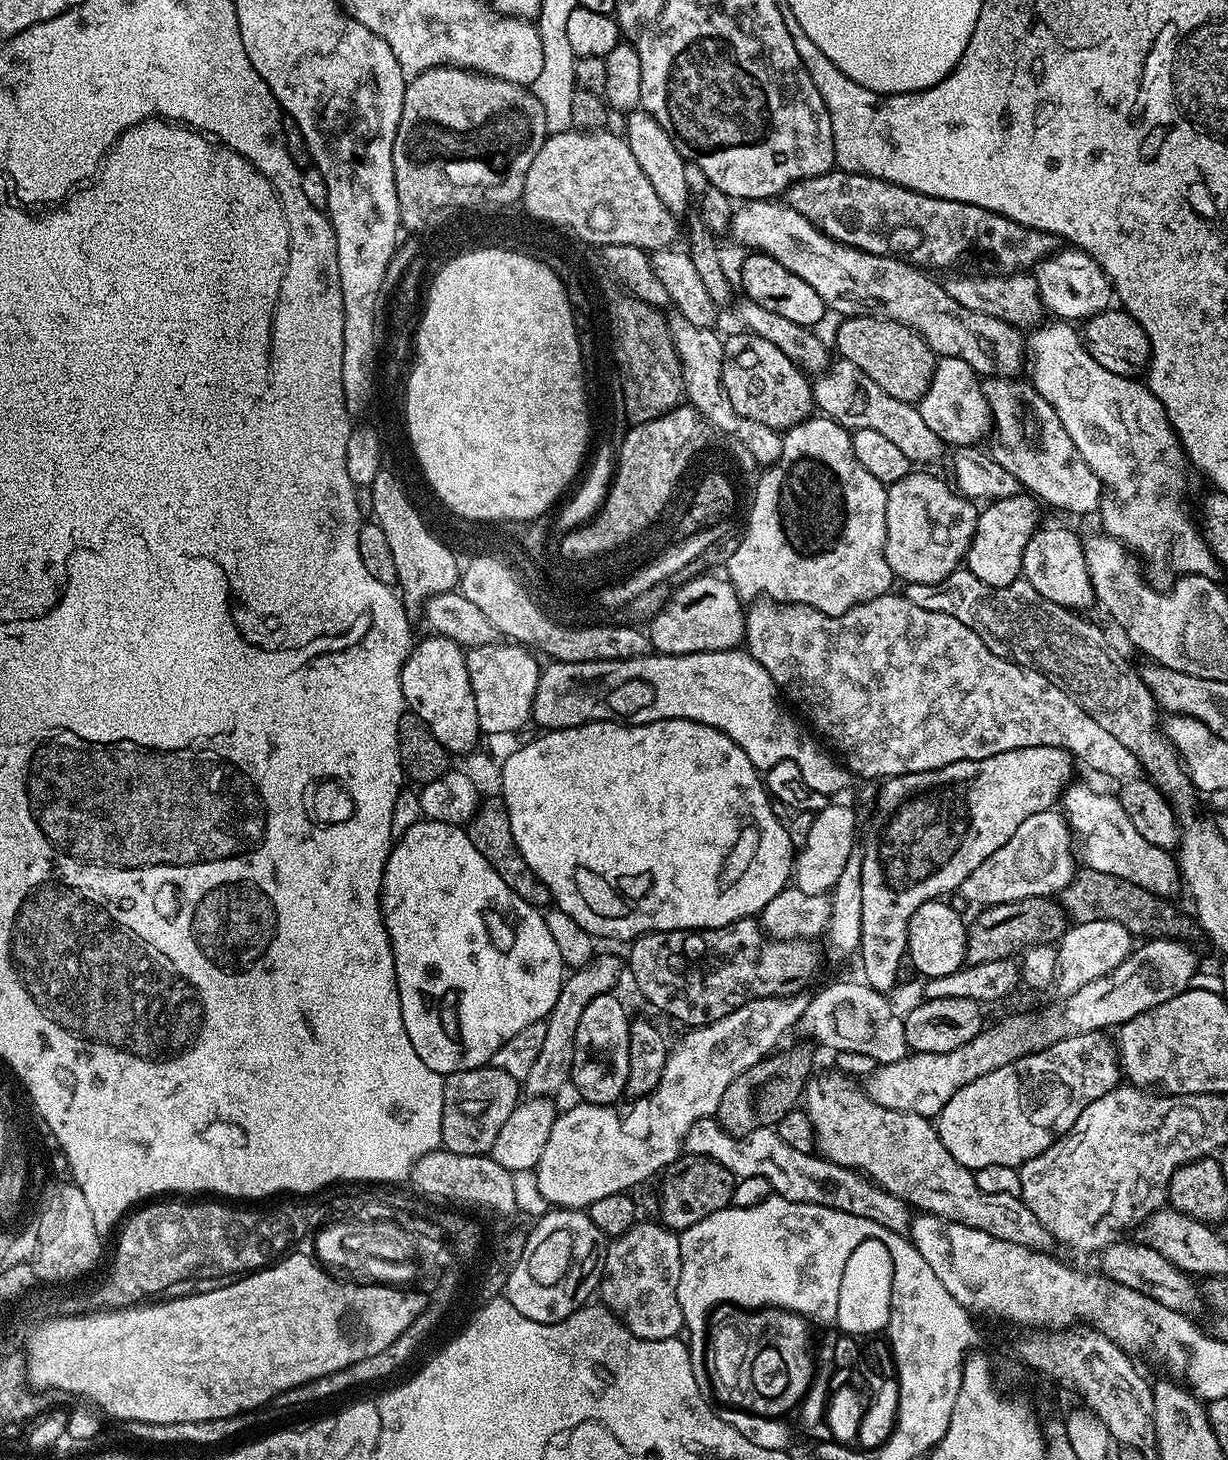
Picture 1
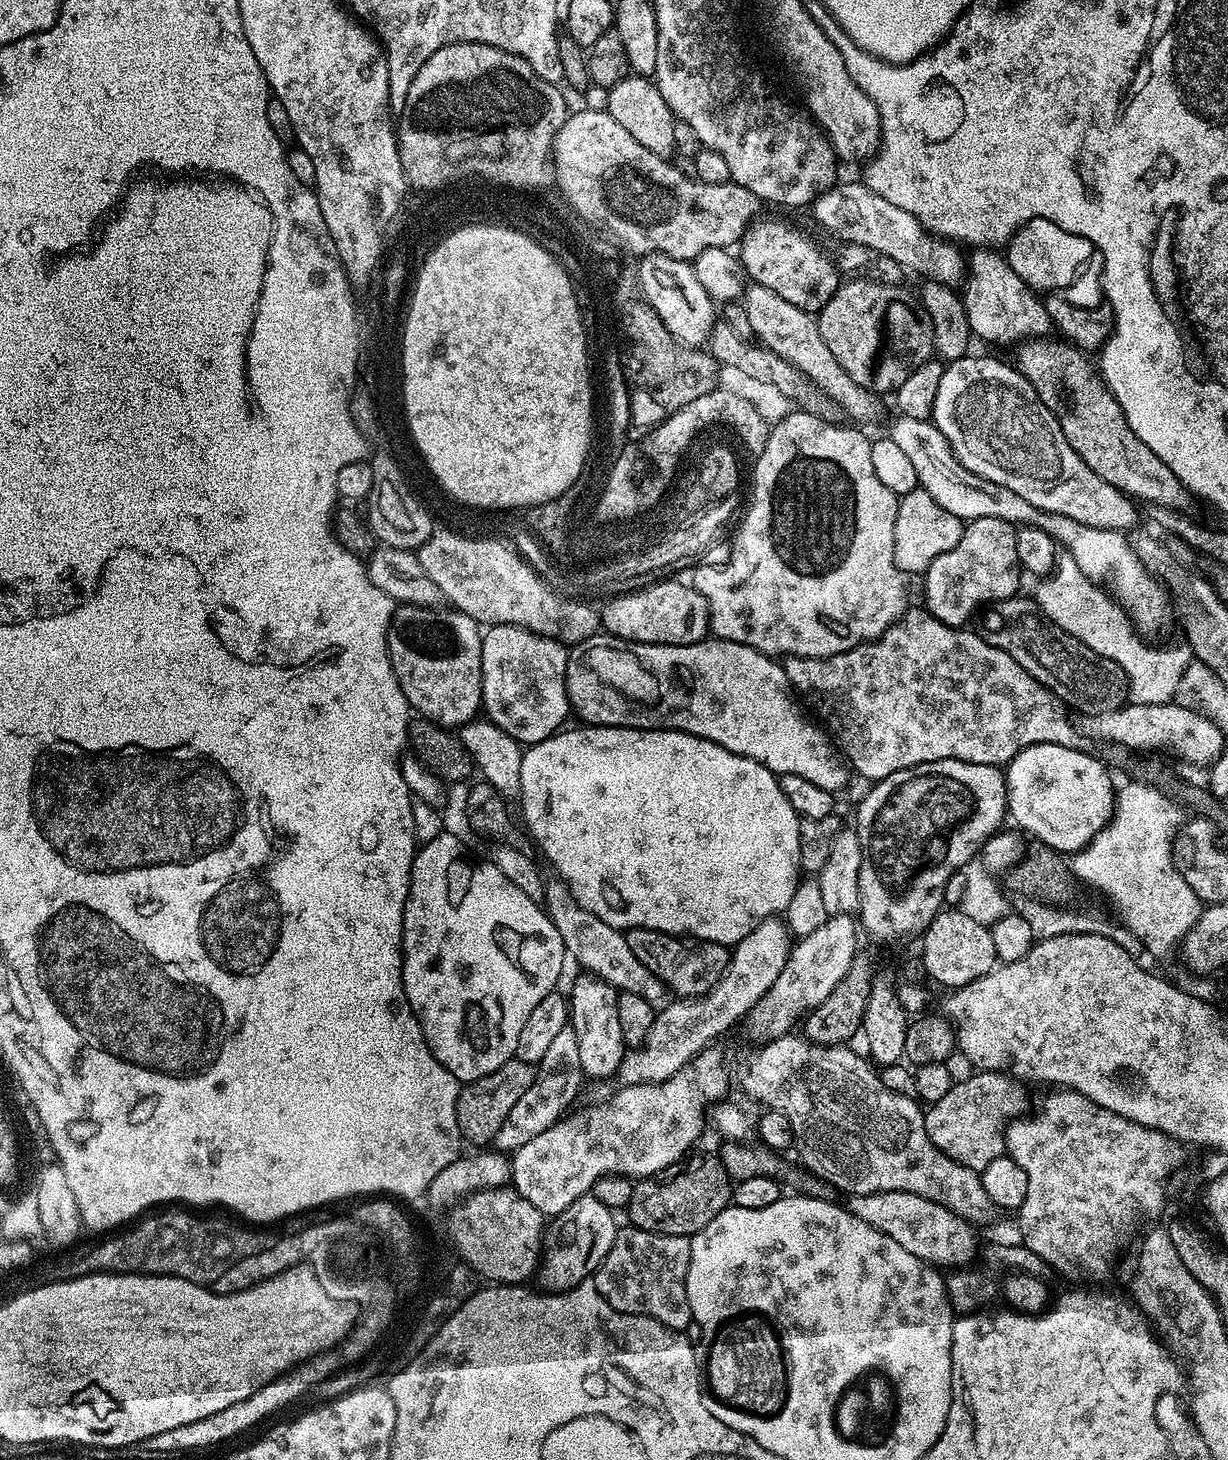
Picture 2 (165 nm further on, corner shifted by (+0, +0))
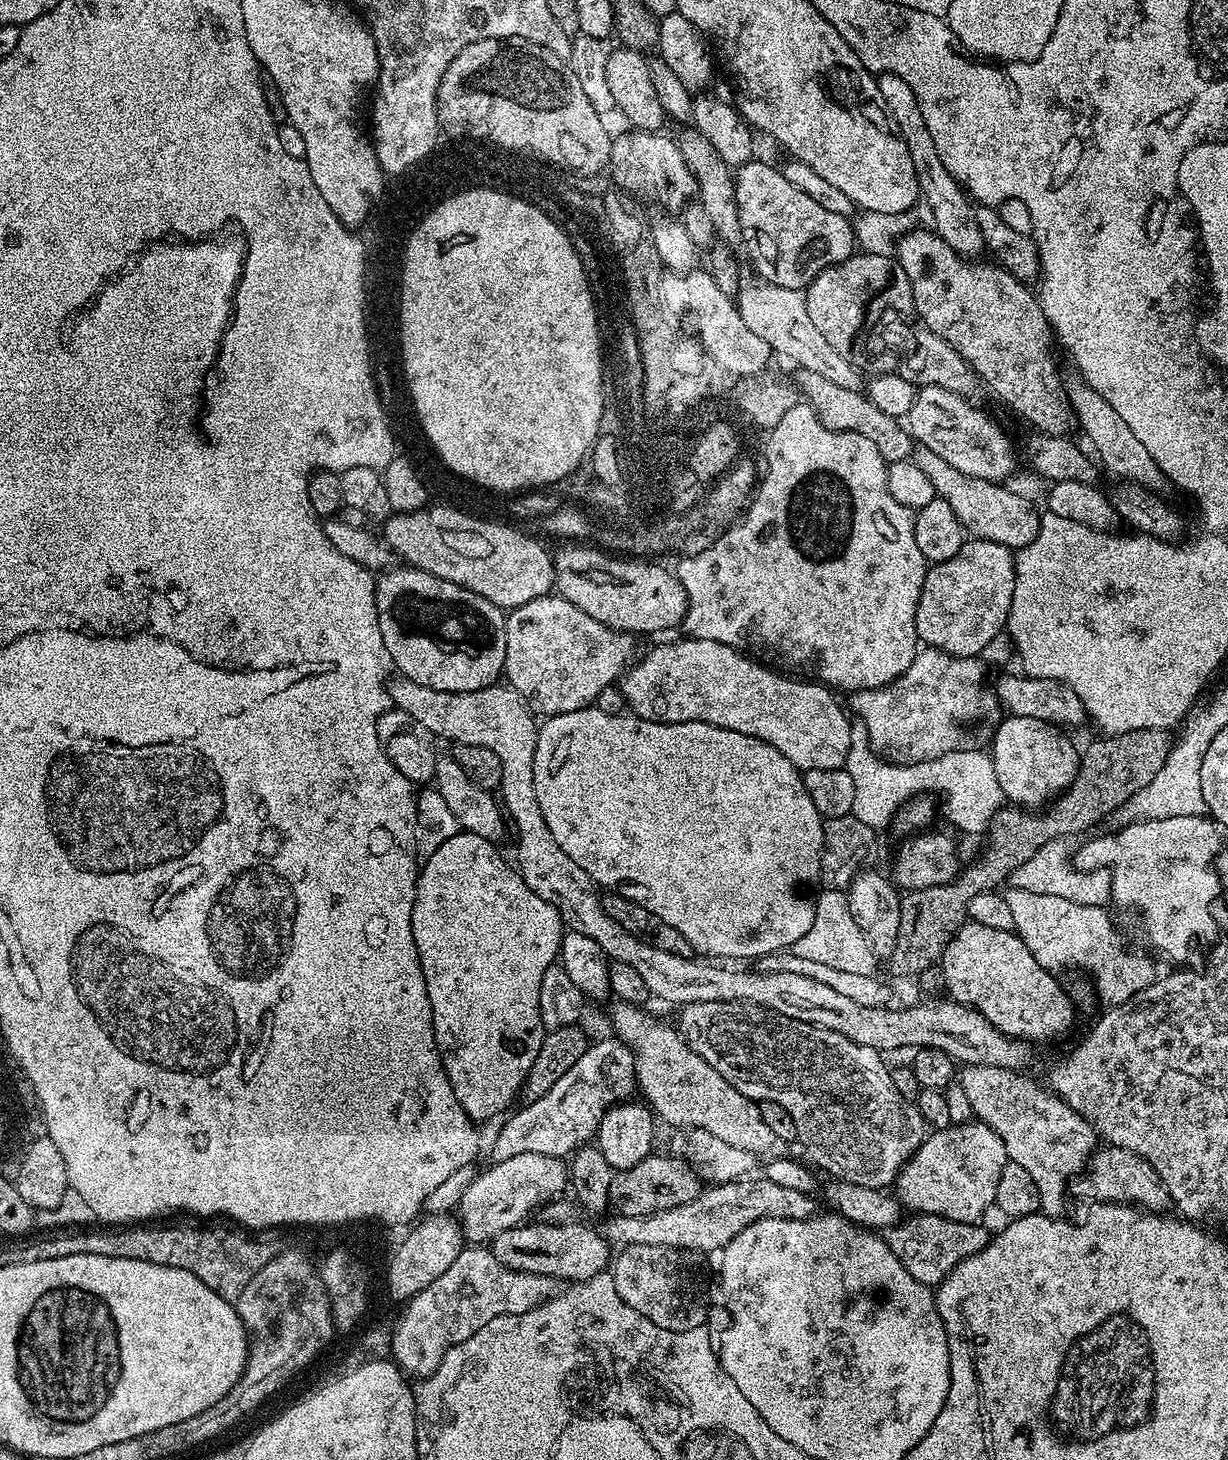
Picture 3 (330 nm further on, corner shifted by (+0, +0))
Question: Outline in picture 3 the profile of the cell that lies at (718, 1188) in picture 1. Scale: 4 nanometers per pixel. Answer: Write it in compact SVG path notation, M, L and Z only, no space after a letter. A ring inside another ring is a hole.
M651 1154L637 1165L622 1169L613 1175L608 1191L608 1203L621 1216L650 1216L655 1212L665 1212L689 1204L702 1191L702 1181L693 1168L683 1159L671 1160L668 1156Z

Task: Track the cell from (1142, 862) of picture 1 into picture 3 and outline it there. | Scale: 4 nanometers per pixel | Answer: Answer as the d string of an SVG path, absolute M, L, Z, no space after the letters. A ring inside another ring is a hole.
M1011 714L1005 717L1004 721L1001 719L995 725L996 737L990 748L1003 799L1025 810L1039 809L1039 804L1047 796L1055 798L1071 786L1076 771L1080 768L1081 753L1078 748L1076 752L1071 738L1067 736L1069 733L1055 724Z

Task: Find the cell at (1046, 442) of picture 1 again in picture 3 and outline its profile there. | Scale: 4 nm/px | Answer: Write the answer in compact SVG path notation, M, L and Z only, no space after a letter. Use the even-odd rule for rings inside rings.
M926 385L915 393L915 400L906 417L906 428L916 444L933 450L940 458L954 466L960 473L980 477L986 481L1003 483L1016 466L1016 456L1003 428L992 424L992 420L980 408L975 408L963 395L951 392L938 385Z

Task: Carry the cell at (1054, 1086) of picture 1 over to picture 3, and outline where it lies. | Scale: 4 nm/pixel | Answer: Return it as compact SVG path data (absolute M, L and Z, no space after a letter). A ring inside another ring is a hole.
M953 1123L925 1135L919 1150L896 1176L894 1192L901 1205L913 1208L913 1213L945 1216L959 1224L975 1225L979 1221L976 1219L995 1205L998 1174L1008 1163L1006 1146L989 1124Z

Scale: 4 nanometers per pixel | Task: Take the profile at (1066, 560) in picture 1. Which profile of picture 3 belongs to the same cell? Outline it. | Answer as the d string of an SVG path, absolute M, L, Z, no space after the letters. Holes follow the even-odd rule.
M916 444L911 452L911 460L926 478L930 478L930 486L934 486L937 497L950 502L950 510L958 514L958 518L964 523L965 529L972 530L976 524L976 516L984 516L983 535L989 540L998 542L1002 546L1019 550L1025 548L1040 529L1041 513L1020 492L1011 492L1003 483L986 481L980 477L972 477L966 473L960 473L934 454L933 450L927 449L922 444Z

